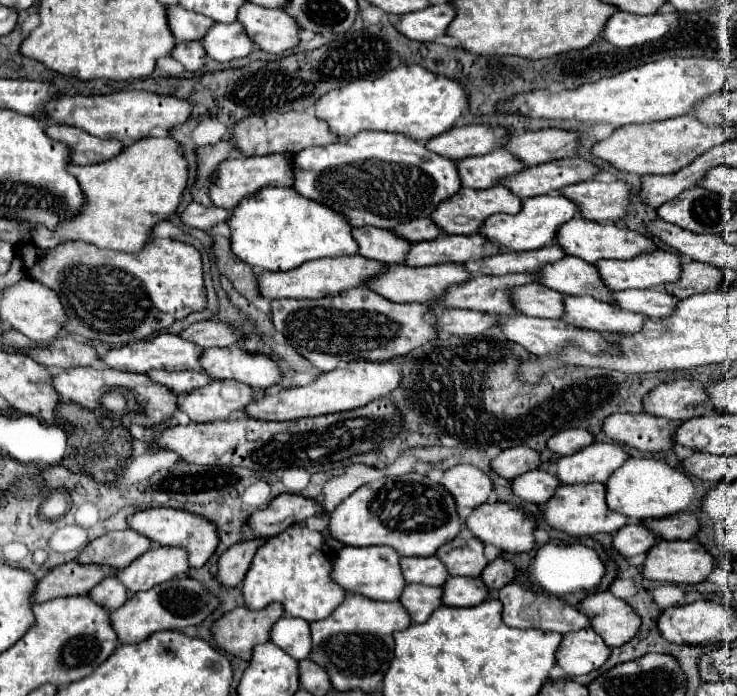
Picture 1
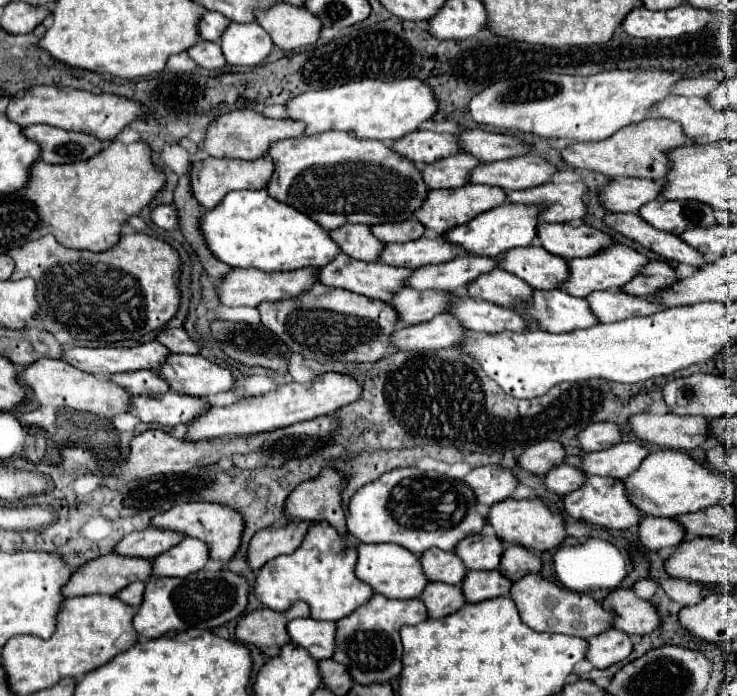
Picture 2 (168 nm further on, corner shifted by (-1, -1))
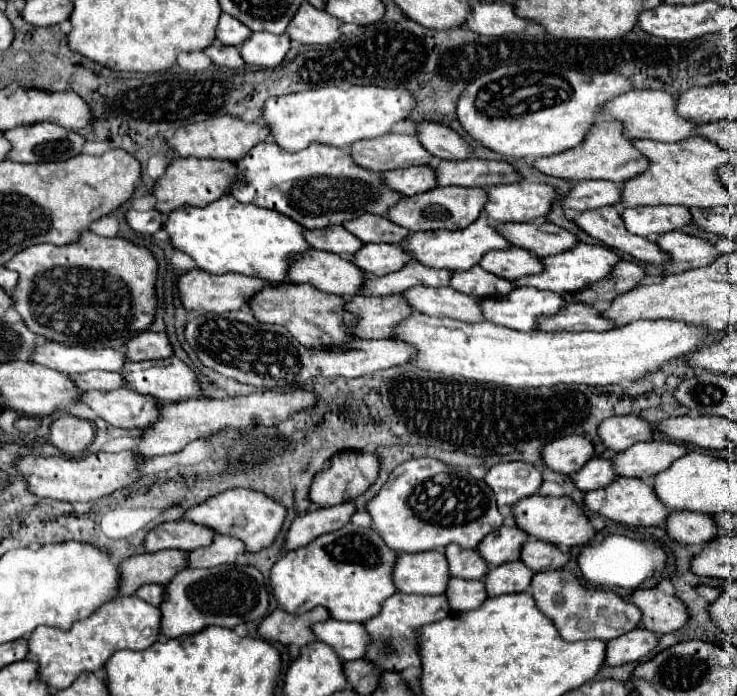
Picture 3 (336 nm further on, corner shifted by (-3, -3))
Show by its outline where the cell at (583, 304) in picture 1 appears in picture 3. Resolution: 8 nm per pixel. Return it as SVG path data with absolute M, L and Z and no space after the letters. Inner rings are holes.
M515 288L503 298L481 300L483 314L489 322L521 332L535 332L539 318L555 316L567 300L555 292L539 288Z

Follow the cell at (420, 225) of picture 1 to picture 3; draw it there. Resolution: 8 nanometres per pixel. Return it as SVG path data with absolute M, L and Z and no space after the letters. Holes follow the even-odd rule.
M363 214L355 220L349 220L343 224L349 232L353 232L359 240L367 243L388 243L399 244L403 240L407 240L409 230L391 222L389 218L381 218L381 216L371 216L371 214Z

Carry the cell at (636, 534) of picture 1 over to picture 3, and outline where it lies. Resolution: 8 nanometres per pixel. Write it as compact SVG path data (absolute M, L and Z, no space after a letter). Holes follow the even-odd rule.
M671 512L665 520L667 536L677 544L705 544L717 536L715 522L709 514Z

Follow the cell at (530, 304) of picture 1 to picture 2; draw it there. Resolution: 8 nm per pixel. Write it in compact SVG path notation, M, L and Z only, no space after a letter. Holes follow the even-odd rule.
M495 268L469 282L465 286L465 292L473 298L481 298L509 308L513 306L513 302L525 302L525 298L529 298L529 292L533 292L533 288L525 280Z

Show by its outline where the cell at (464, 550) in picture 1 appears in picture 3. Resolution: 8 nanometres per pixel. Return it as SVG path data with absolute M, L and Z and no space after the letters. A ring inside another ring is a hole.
M501 526L497 532L487 534L479 544L477 552L489 566L501 566L513 560L519 560L521 546L525 544L527 534L515 526Z

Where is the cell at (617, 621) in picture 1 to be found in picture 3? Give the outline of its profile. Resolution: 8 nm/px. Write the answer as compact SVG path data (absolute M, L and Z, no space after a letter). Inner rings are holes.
M657 588L635 590L629 600L643 612L643 620L639 620L639 626L651 626L649 630L659 636L679 630L689 616L681 600Z

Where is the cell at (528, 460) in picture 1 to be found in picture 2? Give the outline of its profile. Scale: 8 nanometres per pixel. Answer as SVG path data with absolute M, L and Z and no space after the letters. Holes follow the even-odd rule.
M545 440L545 442L539 442L535 446L529 446L519 456L519 464L525 470L539 474L539 476L547 474L555 466L563 464L563 460L565 460L565 448L561 442L553 442L553 440Z

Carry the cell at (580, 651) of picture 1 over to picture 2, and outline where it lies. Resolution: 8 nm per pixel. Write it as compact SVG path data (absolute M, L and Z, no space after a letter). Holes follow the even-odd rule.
M611 628L605 634L599 634L597 638L589 640L587 660L595 668L609 668L615 662L625 660L631 654L631 650L633 650L631 638L625 632Z

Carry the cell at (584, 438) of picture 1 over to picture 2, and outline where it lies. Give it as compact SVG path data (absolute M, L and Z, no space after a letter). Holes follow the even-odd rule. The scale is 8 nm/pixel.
M615 422L589 424L579 434L579 442L581 442L581 448L585 452L605 450L605 448L611 448L613 444L619 444L621 442L621 428Z

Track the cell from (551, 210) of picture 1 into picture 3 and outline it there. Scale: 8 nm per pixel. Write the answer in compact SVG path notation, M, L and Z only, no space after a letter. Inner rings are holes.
M487 216L477 218L473 224L469 224L463 230L433 230L433 232L413 232L407 236L403 248L407 248L415 260L419 260L425 266L433 268L449 268L455 272L463 272L479 264L479 260L489 252L489 250L505 250L511 248L513 244L503 238L503 234L489 224Z

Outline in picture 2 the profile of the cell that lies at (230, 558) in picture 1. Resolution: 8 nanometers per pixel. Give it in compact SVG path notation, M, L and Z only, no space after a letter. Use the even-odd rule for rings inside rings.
M289 522L287 526L269 526L261 532L257 532L249 544L247 560L253 570L259 570L265 562L273 560L281 554L293 554L297 546L301 546L303 538L309 532L309 526L315 522Z

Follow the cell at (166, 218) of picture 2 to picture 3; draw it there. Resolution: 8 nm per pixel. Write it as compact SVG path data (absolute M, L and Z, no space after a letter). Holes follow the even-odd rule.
M129 210L127 212L127 222L135 232L143 232L143 234L155 234L163 228L163 220L165 216L157 210L149 210L149 212L137 212L137 210Z

